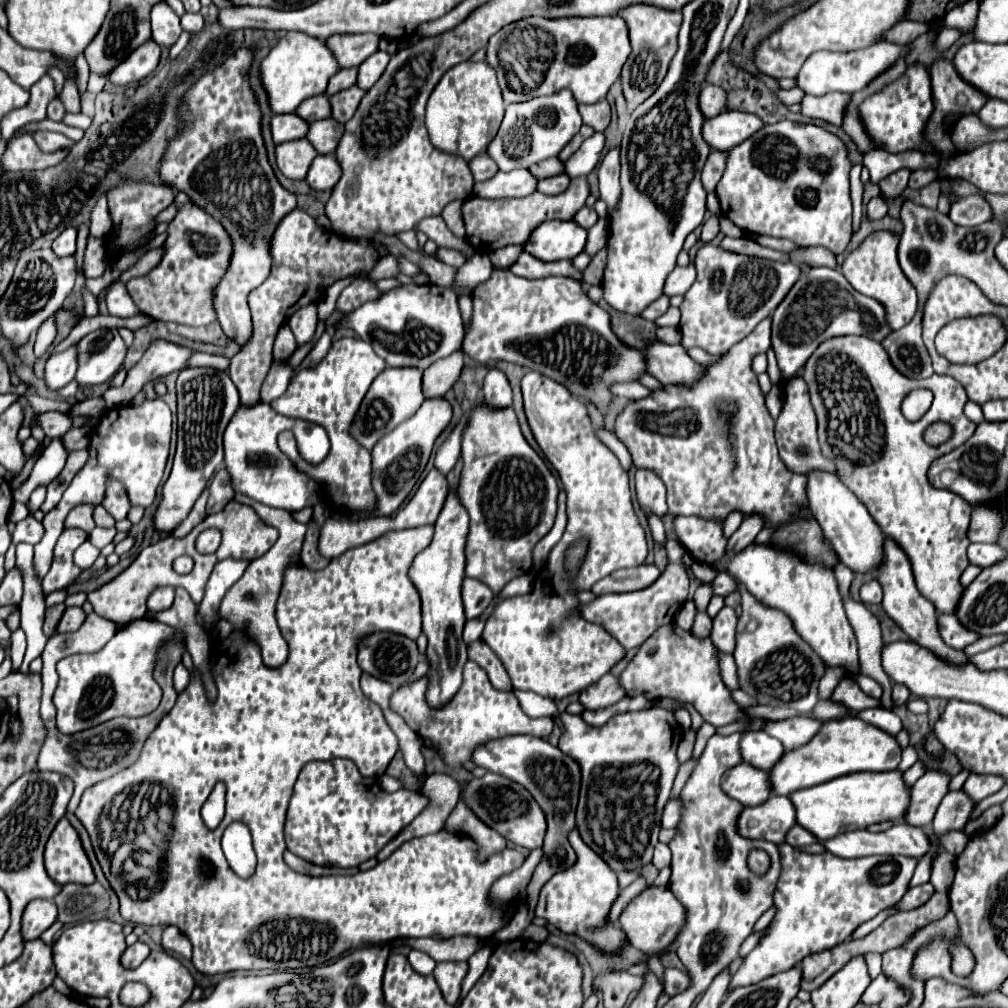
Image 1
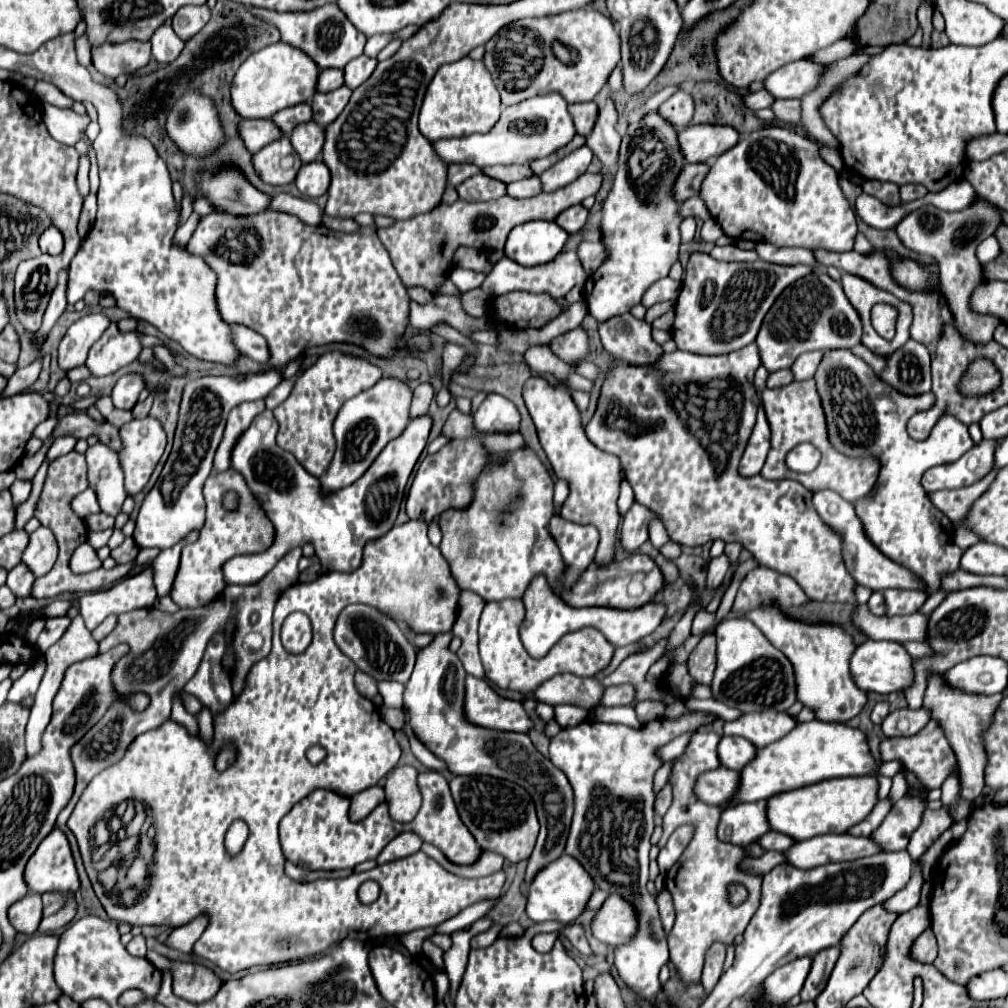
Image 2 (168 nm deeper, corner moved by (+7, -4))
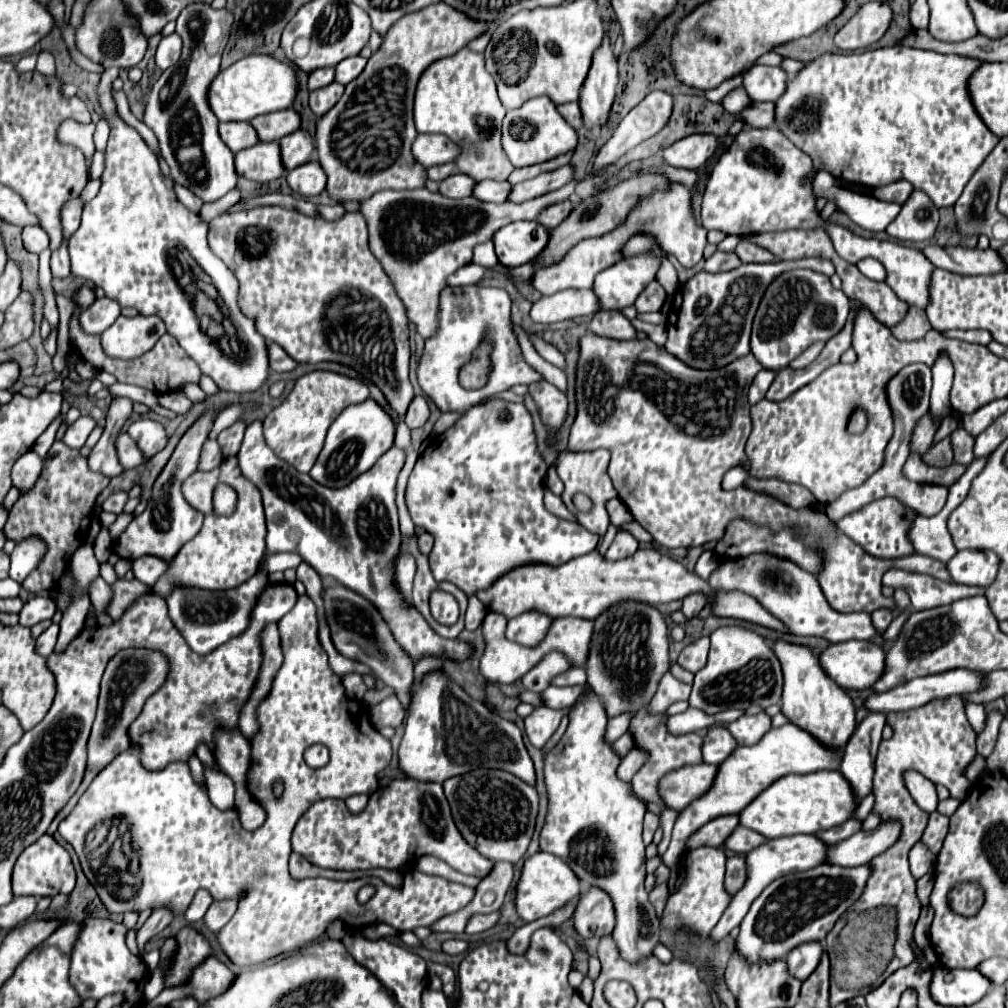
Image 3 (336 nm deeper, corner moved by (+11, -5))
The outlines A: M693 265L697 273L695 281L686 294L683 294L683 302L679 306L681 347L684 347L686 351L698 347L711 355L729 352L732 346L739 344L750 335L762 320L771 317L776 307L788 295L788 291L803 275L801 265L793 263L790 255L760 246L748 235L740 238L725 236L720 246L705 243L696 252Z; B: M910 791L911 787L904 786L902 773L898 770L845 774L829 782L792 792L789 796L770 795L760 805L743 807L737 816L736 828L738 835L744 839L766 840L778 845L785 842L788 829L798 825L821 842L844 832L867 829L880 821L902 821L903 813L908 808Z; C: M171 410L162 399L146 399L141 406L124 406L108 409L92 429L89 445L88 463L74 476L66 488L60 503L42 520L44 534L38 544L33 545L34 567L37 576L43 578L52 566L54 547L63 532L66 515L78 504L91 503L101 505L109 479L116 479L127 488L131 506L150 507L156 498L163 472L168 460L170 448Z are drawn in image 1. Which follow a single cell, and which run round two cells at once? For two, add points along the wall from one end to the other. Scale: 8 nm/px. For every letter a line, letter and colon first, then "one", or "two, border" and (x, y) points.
A: two, border (720, 246), (728, 251), (745, 255), (774, 260), (790, 260)
B: two, border (789, 796), (795, 810), (796, 824)
C: one

